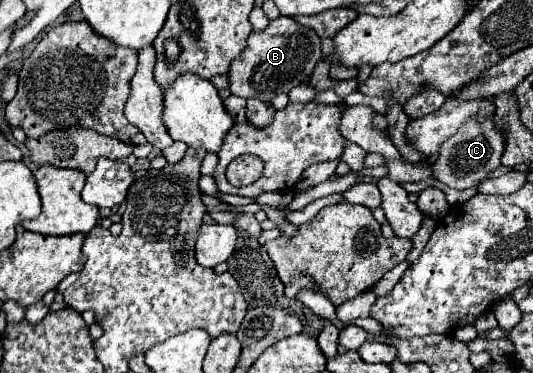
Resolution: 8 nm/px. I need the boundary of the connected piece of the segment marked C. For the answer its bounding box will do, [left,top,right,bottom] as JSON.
[433,119,505,189]

